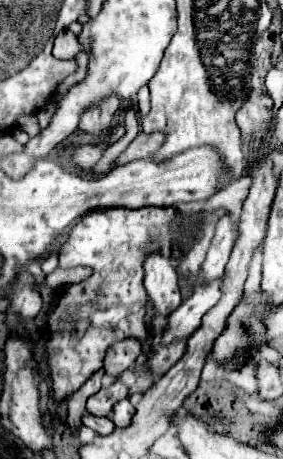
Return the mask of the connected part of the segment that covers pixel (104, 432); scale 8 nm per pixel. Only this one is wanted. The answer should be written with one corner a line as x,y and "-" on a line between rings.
84,414
82,416
82,422
84,422
84,426
88,426
88,428
92,428
96,434
100,434
100,436
108,436
110,432
114,432
114,422
110,420
110,418
98,418
98,416
92,416
92,414

